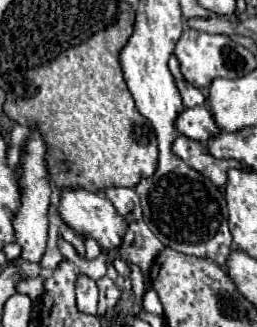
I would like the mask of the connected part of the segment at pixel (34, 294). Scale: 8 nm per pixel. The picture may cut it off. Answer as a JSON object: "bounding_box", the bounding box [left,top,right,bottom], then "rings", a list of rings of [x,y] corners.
{"bounding_box":[17,278,43,298],"rings":[[[33,278],[29,282],[21,282],[21,286],[17,286],[17,292],[29,294],[31,298],[39,298],[43,294],[43,278]]]}

